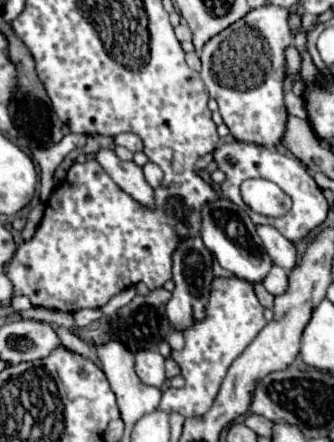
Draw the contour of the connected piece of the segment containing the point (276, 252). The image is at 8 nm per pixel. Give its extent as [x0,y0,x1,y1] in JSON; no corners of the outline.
[257,226,297,270]

